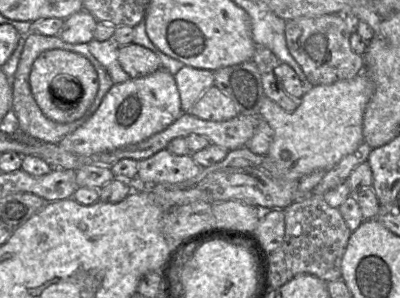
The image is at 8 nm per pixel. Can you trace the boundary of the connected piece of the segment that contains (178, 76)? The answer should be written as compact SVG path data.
M184 65L174 75L183 112L189 112L200 96L214 85L213 72Z

